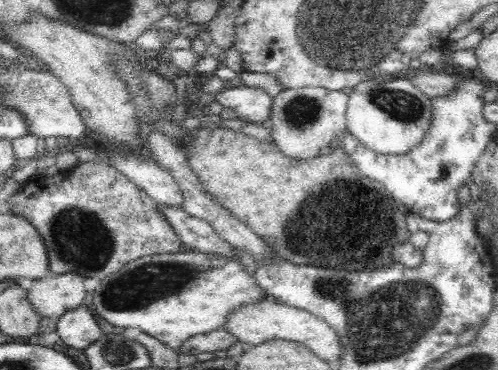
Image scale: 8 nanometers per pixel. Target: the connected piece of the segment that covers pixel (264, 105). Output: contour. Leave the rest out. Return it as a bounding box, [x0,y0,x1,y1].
[195,87,272,125]

